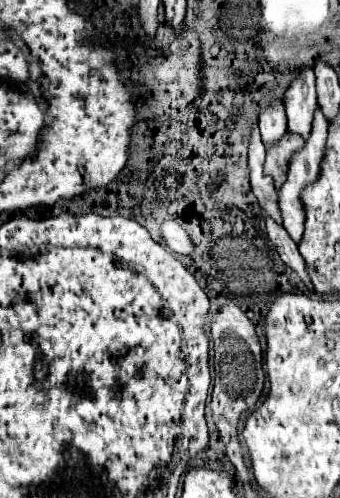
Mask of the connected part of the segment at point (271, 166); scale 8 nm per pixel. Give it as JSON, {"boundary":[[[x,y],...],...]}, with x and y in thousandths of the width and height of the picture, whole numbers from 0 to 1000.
{"boundary":[[[850,263],[826,275],[826,283],[785,295],[779,343],[809,359],[809,376],[821,376],[821,359],[832,359],[832,343],[844,343],[844,319],[856,319],[856,303],[868,303],[868,295],[891,295],[891,279]]]}

